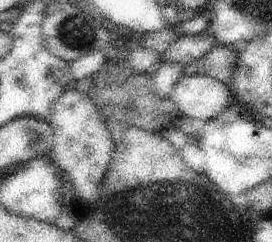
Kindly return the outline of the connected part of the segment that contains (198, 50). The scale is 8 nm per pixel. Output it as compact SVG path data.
M203 29L197 35L187 35L181 37L160 55L161 61L171 61L171 63L181 63L184 66L189 65L192 61L201 59L207 55L211 49L218 44L215 35L211 29Z

